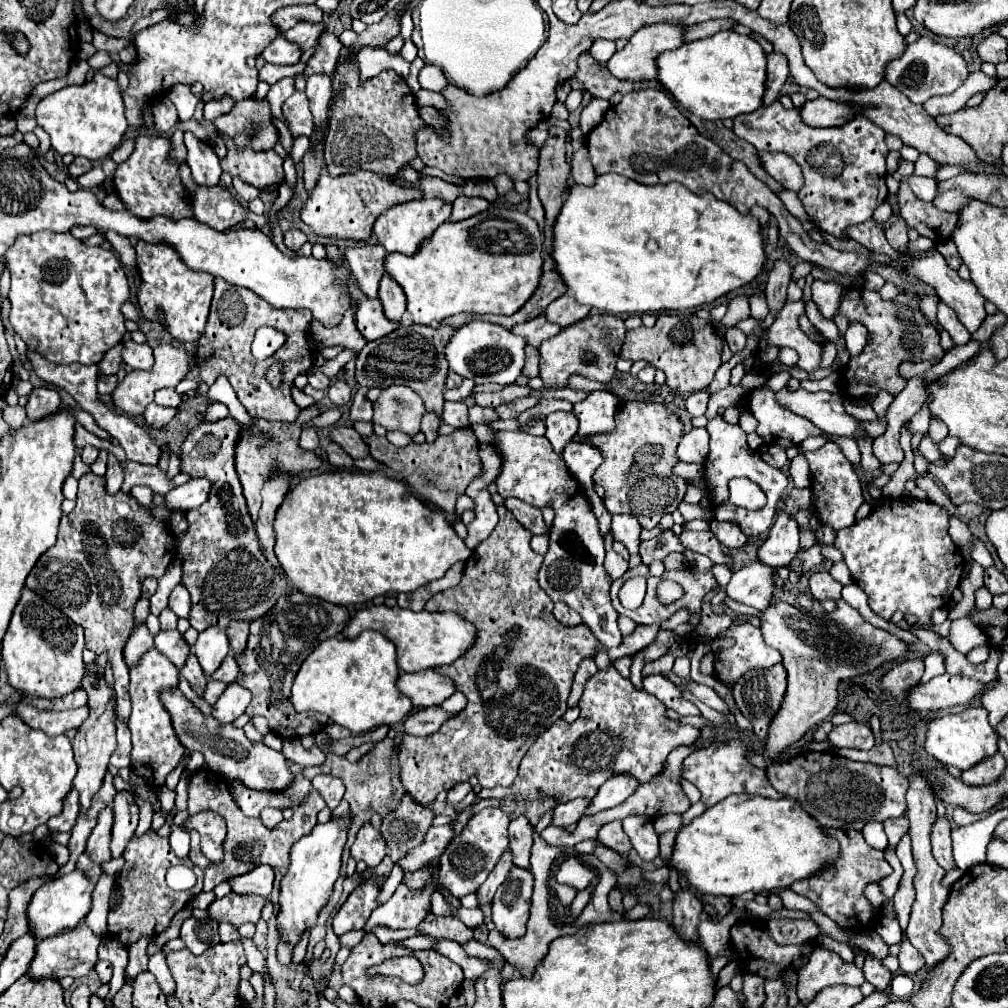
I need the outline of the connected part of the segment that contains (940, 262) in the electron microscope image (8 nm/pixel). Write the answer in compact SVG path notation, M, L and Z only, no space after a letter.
M906 249L906 253L918 255L918 259L914 259L912 265L908 267L908 273L916 275L916 277L922 279L926 285L930 285L930 287L938 293L940 301L944 301L948 307L952 307L952 309L956 311L960 323L962 323L970 333L974 333L974 331L980 327L980 323L984 321L984 317L986 317L986 311L984 311L984 303L986 303L986 301L984 301L984 297L980 297L976 285L974 285L972 281L962 281L962 279L958 277L958 273L952 271L952 269L946 265L944 257L942 257L938 251L932 253L932 255L926 255L926 257L922 257L920 251L908 251L908 249Z

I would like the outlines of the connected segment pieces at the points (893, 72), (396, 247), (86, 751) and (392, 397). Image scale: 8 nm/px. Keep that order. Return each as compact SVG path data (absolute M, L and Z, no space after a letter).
M920 37L918 41L910 43L906 53L888 63L886 67L886 81L894 85L900 93L904 93L912 103L924 103L934 95L948 95L960 87L960 83L968 77L966 61L948 45L936 43L930 37Z
M424 199L424 201L408 201L404 205L398 205L390 209L388 213L380 215L380 219L374 225L374 233L378 237L378 243L388 251L388 253L404 253L404 255L414 255L418 247L432 237L432 233L450 217L452 205L444 203L442 199Z
M96 661L86 665L86 675L80 687L88 693L90 715L78 727L78 733L74 737L74 755L78 763L78 773L74 777L74 789L80 793L80 809L88 811L94 793L100 789L100 781L104 779L110 755L116 749L116 713L114 713L116 703L114 703L114 689L106 683L104 673L98 673Z
M390 385L384 389L374 403L376 425L382 425L386 431L404 431L416 435L420 431L420 419L426 413L422 397L406 385Z

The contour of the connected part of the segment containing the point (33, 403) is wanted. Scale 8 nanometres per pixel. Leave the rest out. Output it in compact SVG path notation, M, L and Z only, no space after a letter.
M36 387L28 395L26 413L28 419L40 419L54 413L60 407L60 395L48 387Z

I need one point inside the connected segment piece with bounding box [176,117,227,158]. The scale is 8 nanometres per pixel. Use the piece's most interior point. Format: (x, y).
(204, 129)

